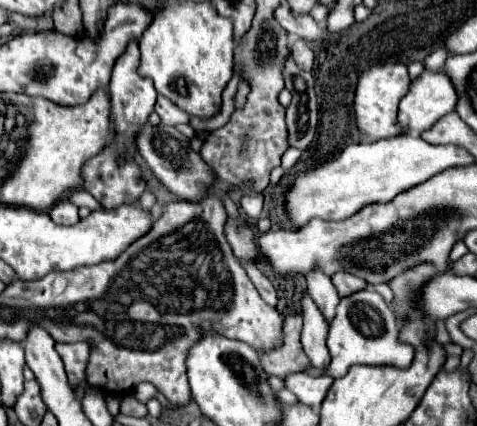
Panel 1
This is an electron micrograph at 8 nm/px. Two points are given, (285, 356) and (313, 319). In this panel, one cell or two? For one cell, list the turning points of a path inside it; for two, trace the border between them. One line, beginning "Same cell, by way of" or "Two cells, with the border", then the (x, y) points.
Two cells, with the border (300, 314), (303, 319), (301, 342), (304, 348), (304, 353), (306, 353), (306, 355), (308, 356), (311, 366)

